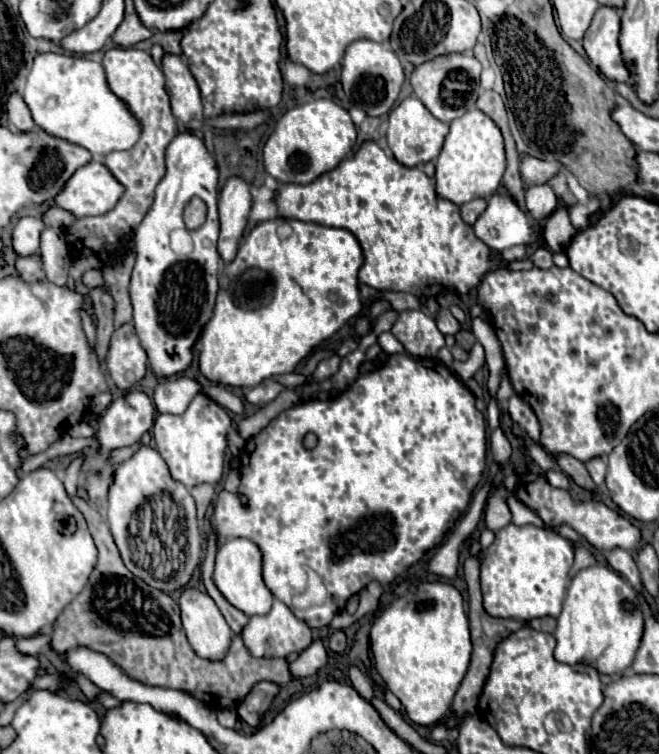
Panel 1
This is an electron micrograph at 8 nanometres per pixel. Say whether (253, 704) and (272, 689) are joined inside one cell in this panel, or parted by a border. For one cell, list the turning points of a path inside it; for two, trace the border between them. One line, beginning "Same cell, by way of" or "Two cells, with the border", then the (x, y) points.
Same cell, by way of (262, 696)

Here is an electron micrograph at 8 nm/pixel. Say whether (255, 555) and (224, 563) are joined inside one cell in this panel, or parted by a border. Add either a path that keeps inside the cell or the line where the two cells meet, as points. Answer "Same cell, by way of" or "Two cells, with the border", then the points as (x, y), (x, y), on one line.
Same cell, by way of (224, 555)

